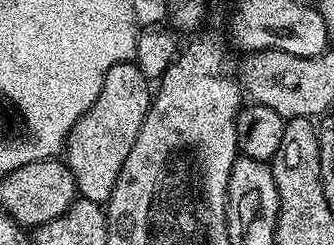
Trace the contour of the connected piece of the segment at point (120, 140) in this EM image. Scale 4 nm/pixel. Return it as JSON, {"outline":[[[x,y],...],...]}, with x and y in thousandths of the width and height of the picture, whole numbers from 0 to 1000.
{"outline":[[[377,253],[332,269],[332,286],[320,286],[320,318],[308,318],[308,367],[296,367],[296,400],[284,400],[284,416],[272,416],[272,441],[243,469],[237,490],[225,498],[225,514],[213,514],[207,559],[195,571],[189,649],[225,727],[225,759],[231,763],[240,812],[269,816],[287,833],[311,837],[317,820],[323,820],[329,792],[338,788],[344,743],[356,727],[356,694],[368,694],[368,661],[380,661],[380,629],[392,629],[392,596],[404,596],[404,563],[416,563],[416,531],[428,514],[434,473],[446,457],[446,433],[452,420],[452,359],[446,376],[446,351],[452,351],[449,331],[419,294],[407,257]]]}

